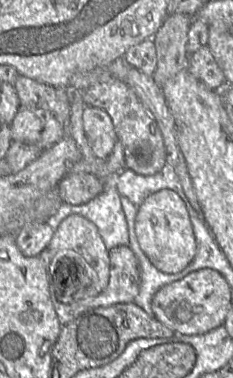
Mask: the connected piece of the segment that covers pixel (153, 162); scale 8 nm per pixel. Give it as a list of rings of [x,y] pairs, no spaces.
[[[114,78],[76,93],[80,94],[86,106],[101,108],[111,117],[117,141],[123,146],[125,169],[142,176],[154,175],[162,169],[166,164],[166,152],[161,131],[155,119],[126,83]]]

